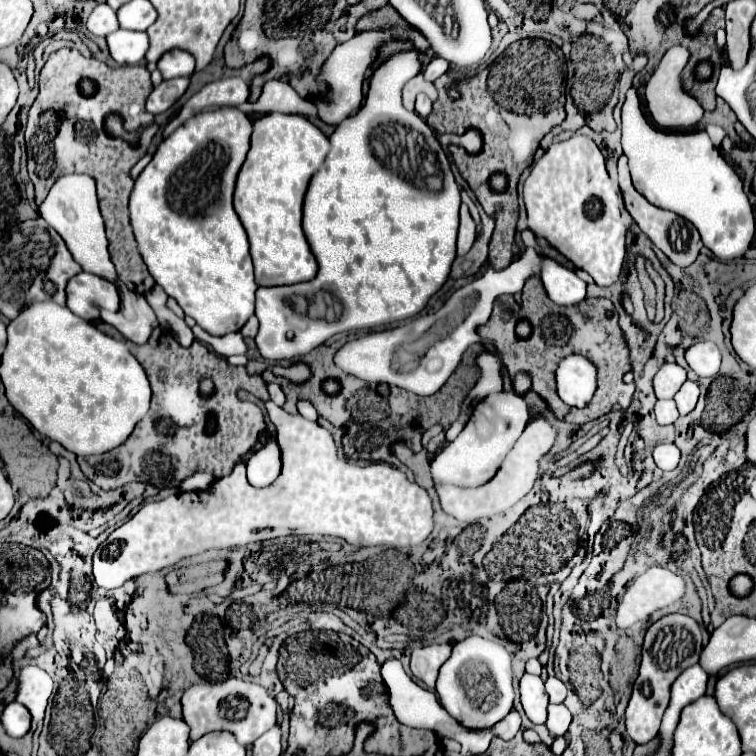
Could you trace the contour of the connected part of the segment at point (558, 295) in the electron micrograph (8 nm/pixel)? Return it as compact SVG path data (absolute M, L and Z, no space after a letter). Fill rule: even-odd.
M546 262L542 266L542 282L550 300L560 306L572 306L586 298L586 282L558 262Z

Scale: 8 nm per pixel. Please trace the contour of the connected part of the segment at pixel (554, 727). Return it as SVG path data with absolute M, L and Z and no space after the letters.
M550 704L548 706L548 720L546 728L552 736L564 736L568 732L568 726L572 722L572 714L564 704Z

